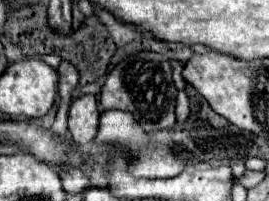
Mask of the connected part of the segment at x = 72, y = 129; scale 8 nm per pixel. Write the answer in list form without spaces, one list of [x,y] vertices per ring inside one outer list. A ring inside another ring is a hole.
[[[79,96],[71,102],[69,108],[69,134],[77,146],[89,144],[97,134],[99,122],[99,106],[95,96]]]

